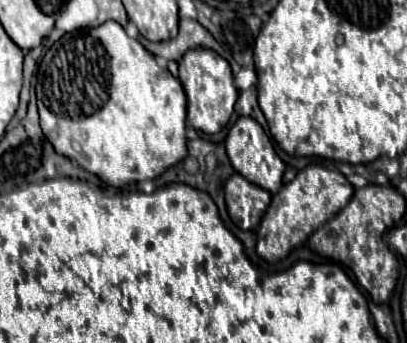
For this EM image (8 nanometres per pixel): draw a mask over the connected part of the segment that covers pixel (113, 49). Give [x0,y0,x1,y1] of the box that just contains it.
[36,22,186,188]

